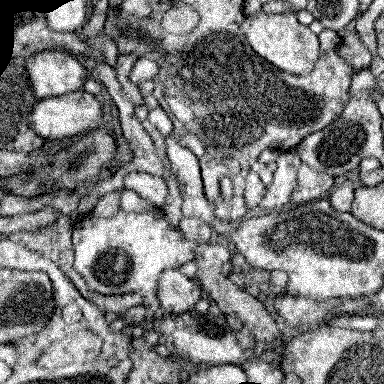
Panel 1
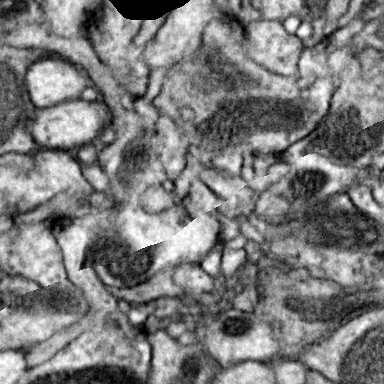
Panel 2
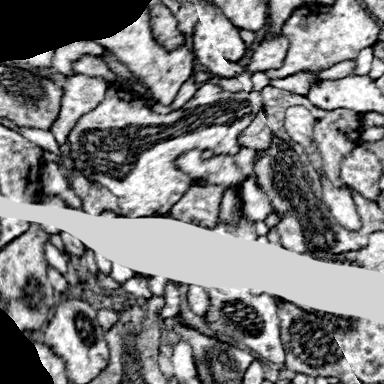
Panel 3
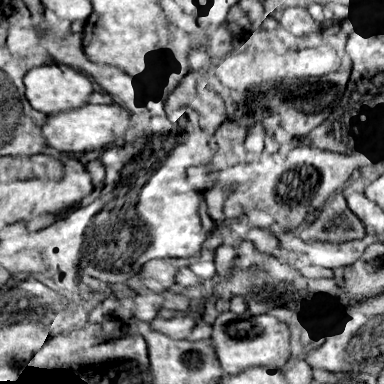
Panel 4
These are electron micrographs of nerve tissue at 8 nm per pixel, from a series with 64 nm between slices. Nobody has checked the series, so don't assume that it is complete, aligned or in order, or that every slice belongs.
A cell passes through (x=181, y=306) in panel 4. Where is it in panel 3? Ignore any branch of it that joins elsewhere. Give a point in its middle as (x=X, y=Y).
(x=73, y=243)

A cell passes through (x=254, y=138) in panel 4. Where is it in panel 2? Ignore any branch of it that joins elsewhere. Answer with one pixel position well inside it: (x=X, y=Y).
(x=230, y=163)

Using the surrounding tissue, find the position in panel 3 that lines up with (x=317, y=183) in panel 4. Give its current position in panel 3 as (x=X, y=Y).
(x=251, y=334)

